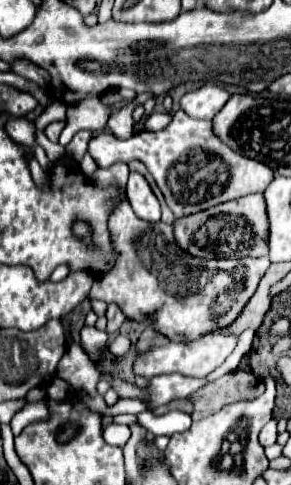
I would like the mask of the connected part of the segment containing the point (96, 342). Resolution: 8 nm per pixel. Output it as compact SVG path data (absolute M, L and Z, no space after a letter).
M84 326L80 330L82 336L82 348L90 356L90 360L98 362L102 358L102 350L106 350L110 336L104 330L98 330L96 326Z

